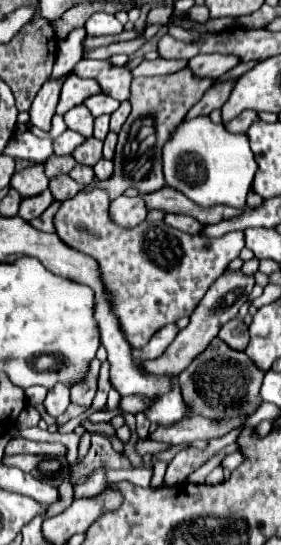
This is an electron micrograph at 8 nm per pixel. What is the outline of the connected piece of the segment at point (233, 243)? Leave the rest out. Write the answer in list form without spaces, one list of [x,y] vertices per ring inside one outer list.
[[[92,190],[88,194],[80,192],[74,198],[64,200],[56,216],[56,234],[68,246],[100,262],[102,278],[108,290],[114,294],[114,312],[122,322],[122,330],[128,342],[132,342],[136,348],[142,348],[148,344],[156,330],[192,314],[192,310],[202,300],[206,290],[214,284],[214,280],[228,268],[234,258],[238,258],[240,250],[244,248],[244,234],[228,232],[220,238],[206,238],[202,234],[186,234],[174,230],[164,222],[142,222],[134,230],[118,230],[118,226],[114,226],[108,218],[108,206],[110,200],[106,198],[104,190]]]

